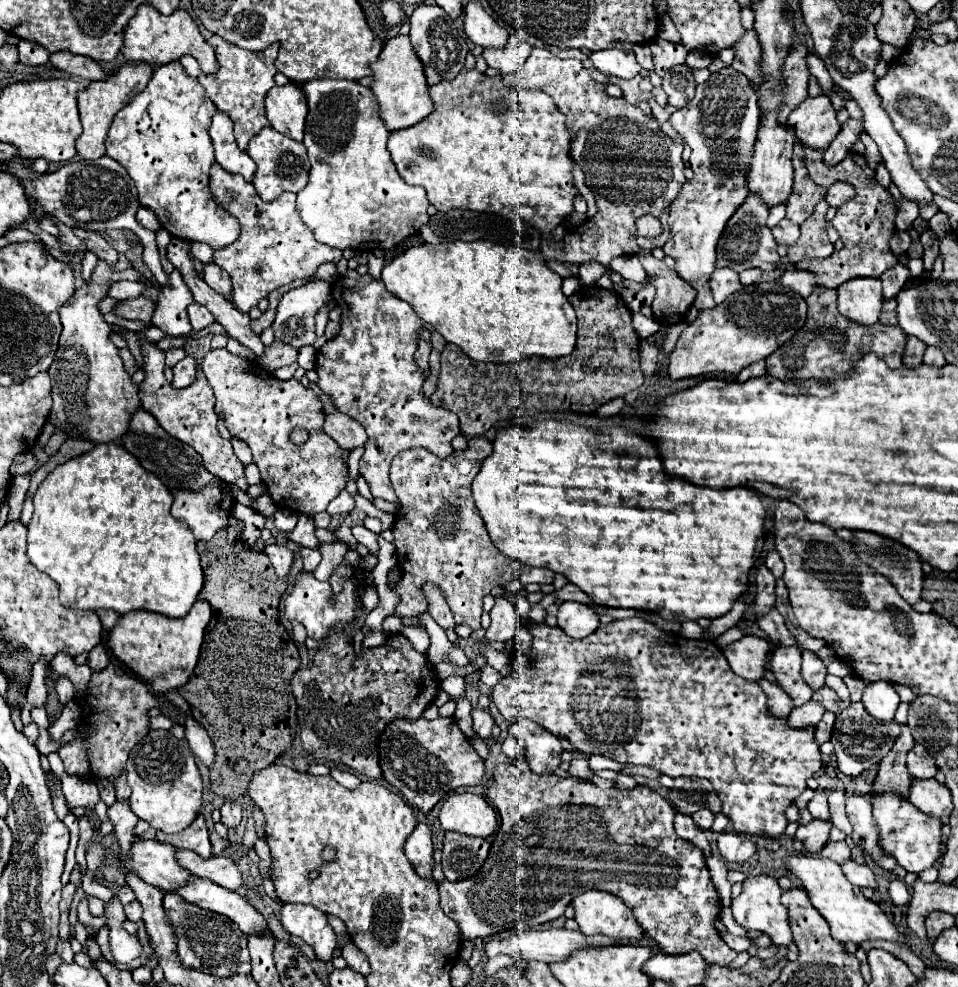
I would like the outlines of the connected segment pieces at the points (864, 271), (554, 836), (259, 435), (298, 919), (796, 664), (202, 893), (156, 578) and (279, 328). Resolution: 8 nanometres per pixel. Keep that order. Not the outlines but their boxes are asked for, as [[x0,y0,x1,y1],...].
[[798,148,898,288],[440,762,736,966],[202,348,348,516],[280,904,336,960],[770,646,814,706],[176,876,270,936],[28,444,204,618],[272,280,330,348]]

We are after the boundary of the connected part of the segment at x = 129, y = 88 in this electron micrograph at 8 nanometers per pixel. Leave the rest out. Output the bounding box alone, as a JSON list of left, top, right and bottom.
[76,64,152,160]

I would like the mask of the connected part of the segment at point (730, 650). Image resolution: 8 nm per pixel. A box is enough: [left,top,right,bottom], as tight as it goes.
[722,634,770,682]

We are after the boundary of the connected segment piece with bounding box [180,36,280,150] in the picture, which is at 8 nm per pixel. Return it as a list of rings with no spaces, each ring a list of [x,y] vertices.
[[[212,36],[210,44],[216,52],[216,60],[220,66],[218,72],[204,74],[192,56],[182,56],[180,62],[182,62],[186,74],[190,78],[194,78],[206,90],[206,96],[216,104],[216,108],[226,112],[232,118],[236,142],[242,150],[246,150],[248,140],[254,134],[258,134],[264,126],[268,126],[268,118],[266,118],[266,110],[264,110],[264,98],[266,98],[266,92],[274,86],[274,74],[276,74],[274,60],[278,56],[280,44],[270,44],[262,52],[242,50],[242,48],[222,40],[220,36]]]

